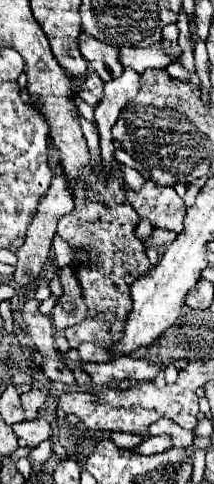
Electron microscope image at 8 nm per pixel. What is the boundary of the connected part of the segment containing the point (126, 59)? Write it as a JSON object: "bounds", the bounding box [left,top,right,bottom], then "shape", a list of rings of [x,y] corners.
{"bounds":[119,39,183,73],"shape":[[[165,39],[143,49],[129,47],[119,51],[123,67],[131,67],[137,73],[143,73],[145,69],[167,69],[167,65],[179,59],[181,53],[183,49],[179,47],[179,43],[169,43]]]}

